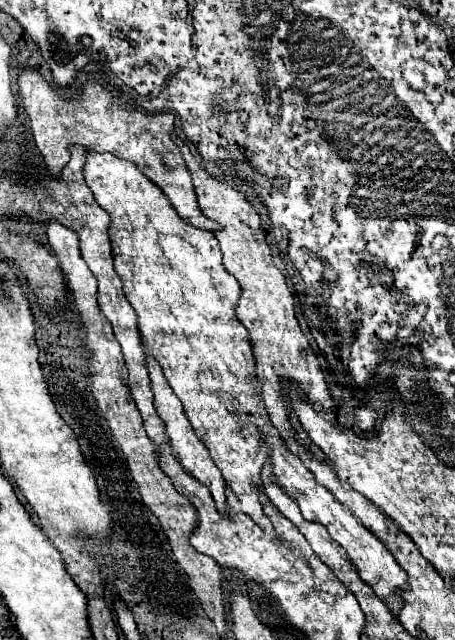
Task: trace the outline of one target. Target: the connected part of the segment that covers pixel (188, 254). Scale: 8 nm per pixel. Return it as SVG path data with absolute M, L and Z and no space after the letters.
M87 150L83 174L97 204L111 216L115 270L123 280L127 300L137 312L141 338L161 364L169 386L183 402L185 416L209 448L227 486L237 498L265 492L261 466L271 462L275 480L297 500L301 514L331 532L331 538L347 550L361 572L361 580L399 616L405 606L403 594L409 588L407 572L375 534L369 534L327 488L317 484L313 472L291 454L269 420L255 378L249 334L235 316L241 290L221 262L219 240L211 232L185 224L161 188L129 160Z

